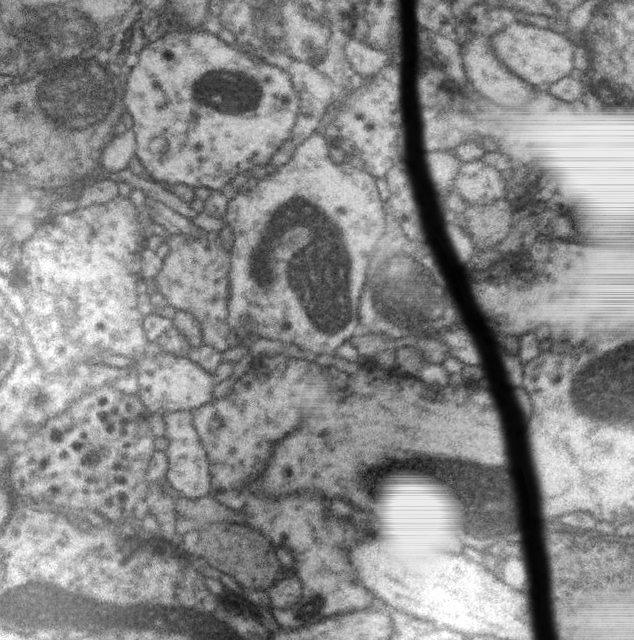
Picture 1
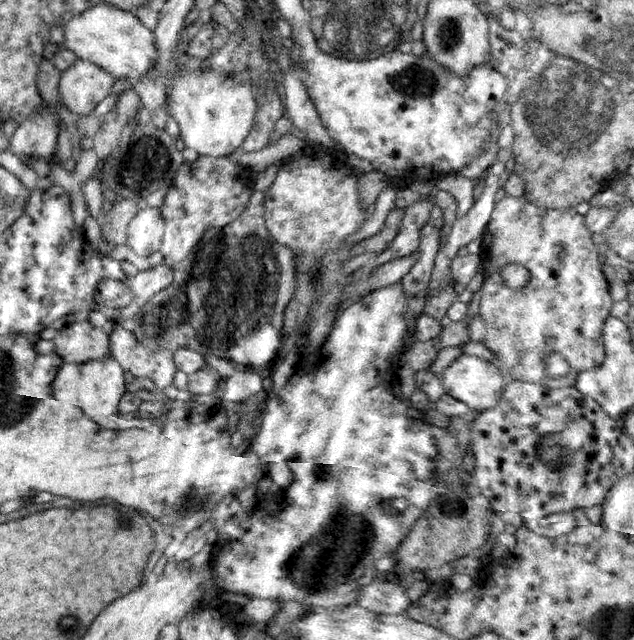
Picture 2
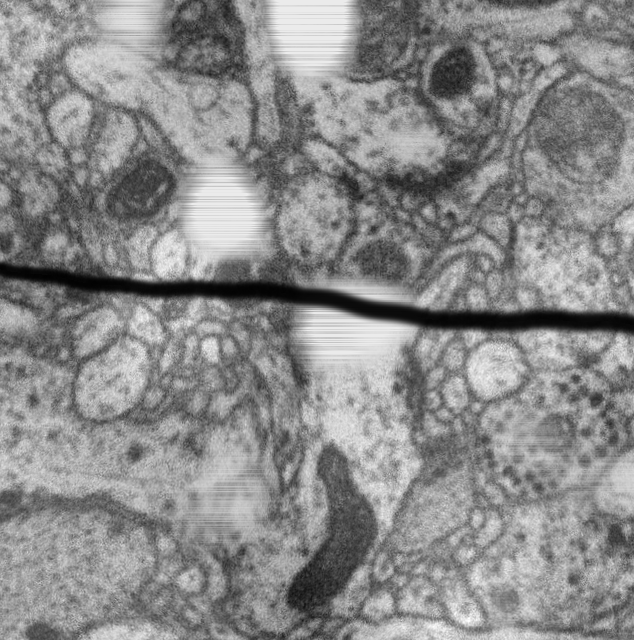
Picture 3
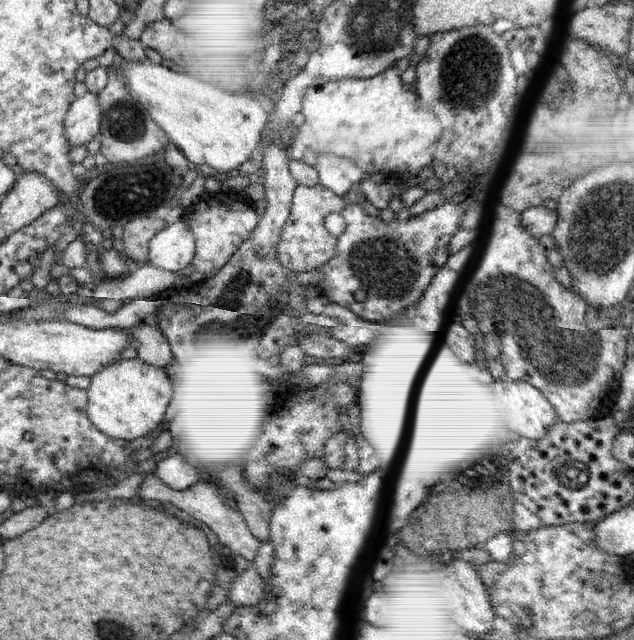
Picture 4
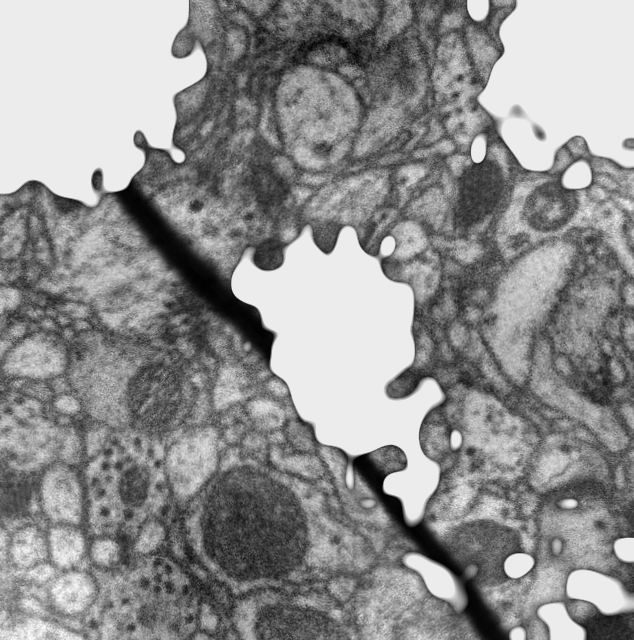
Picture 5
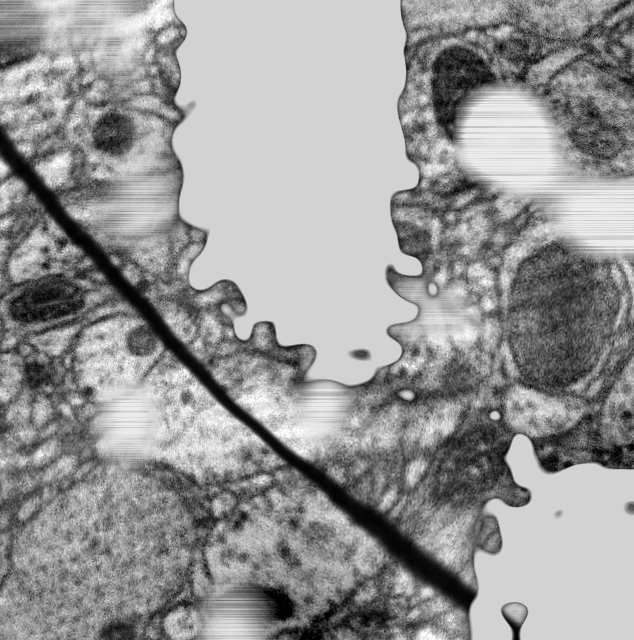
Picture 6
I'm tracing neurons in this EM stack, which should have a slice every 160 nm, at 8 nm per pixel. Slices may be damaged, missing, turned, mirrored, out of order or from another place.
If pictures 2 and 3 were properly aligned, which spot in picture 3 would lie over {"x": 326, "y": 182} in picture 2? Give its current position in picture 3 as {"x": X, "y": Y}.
{"x": 335, "y": 198}

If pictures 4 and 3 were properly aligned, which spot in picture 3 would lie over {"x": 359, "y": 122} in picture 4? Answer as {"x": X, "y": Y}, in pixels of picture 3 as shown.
{"x": 357, "y": 121}

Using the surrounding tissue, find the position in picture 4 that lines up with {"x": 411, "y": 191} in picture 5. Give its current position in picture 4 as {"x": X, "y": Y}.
{"x": 133, "y": 266}

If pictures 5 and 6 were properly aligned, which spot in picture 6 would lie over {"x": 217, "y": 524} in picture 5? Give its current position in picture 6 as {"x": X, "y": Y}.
{"x": 563, "y": 360}

